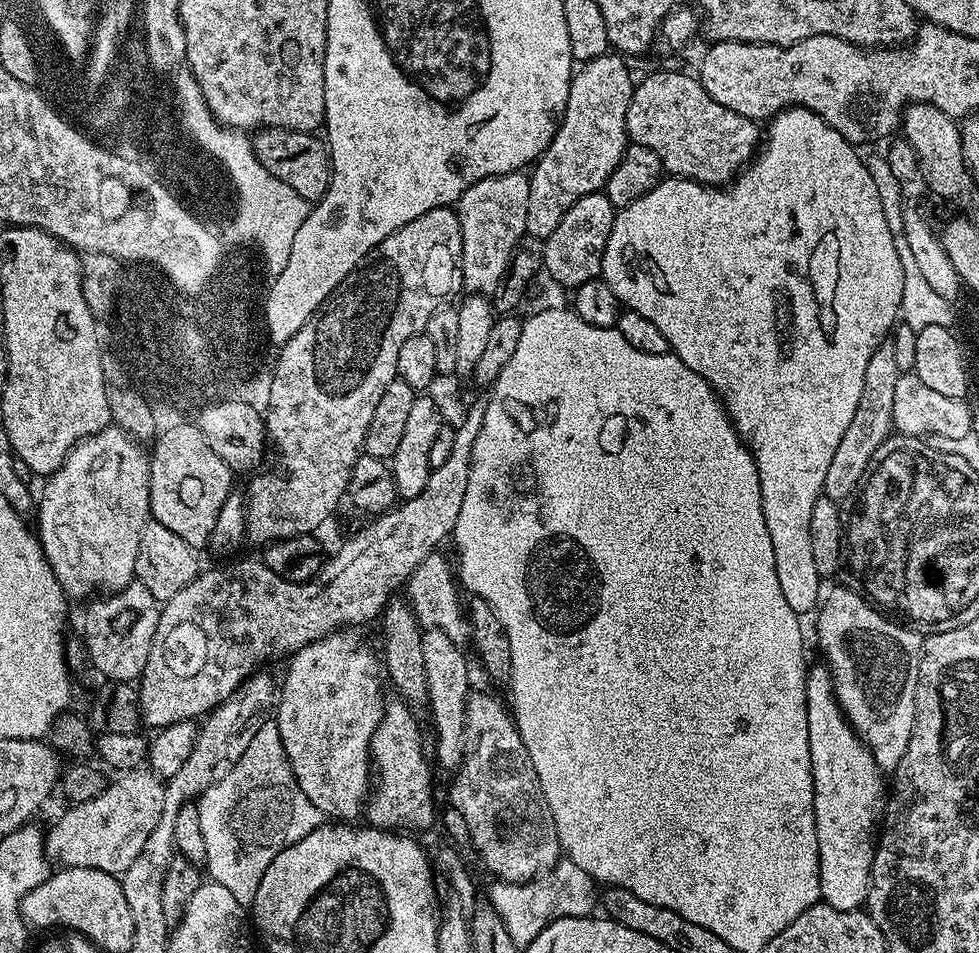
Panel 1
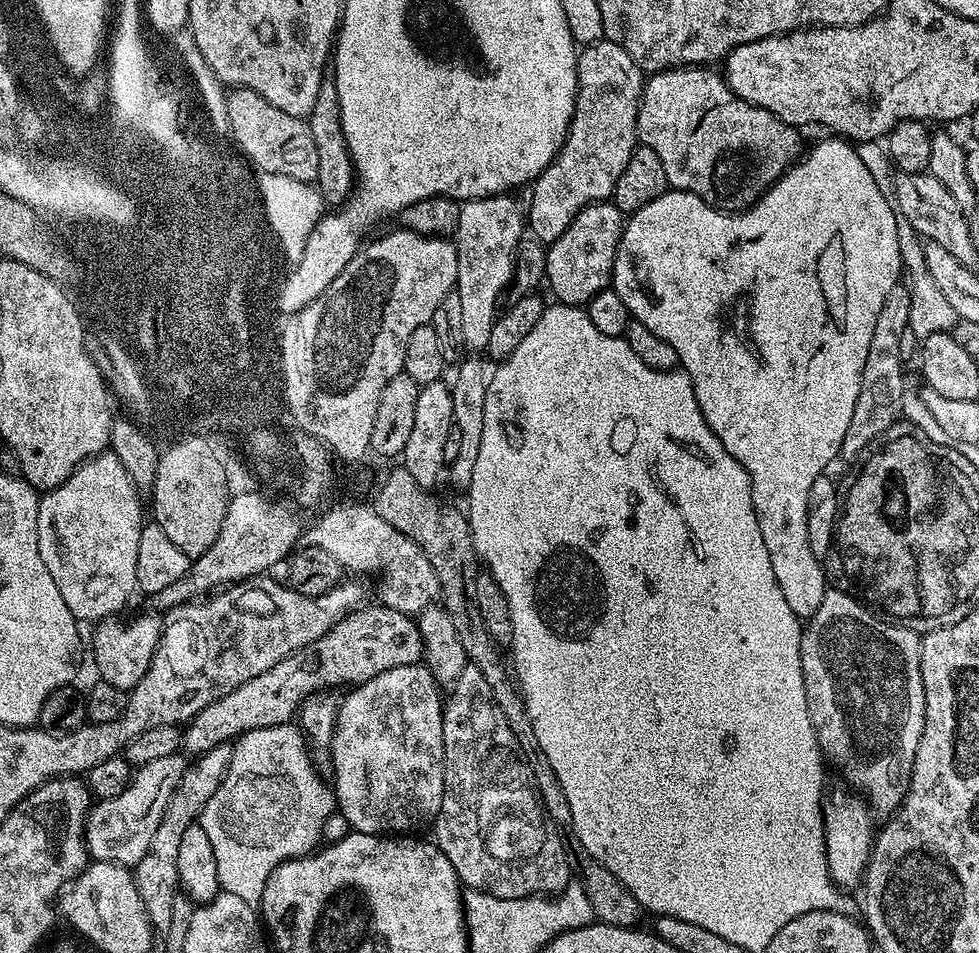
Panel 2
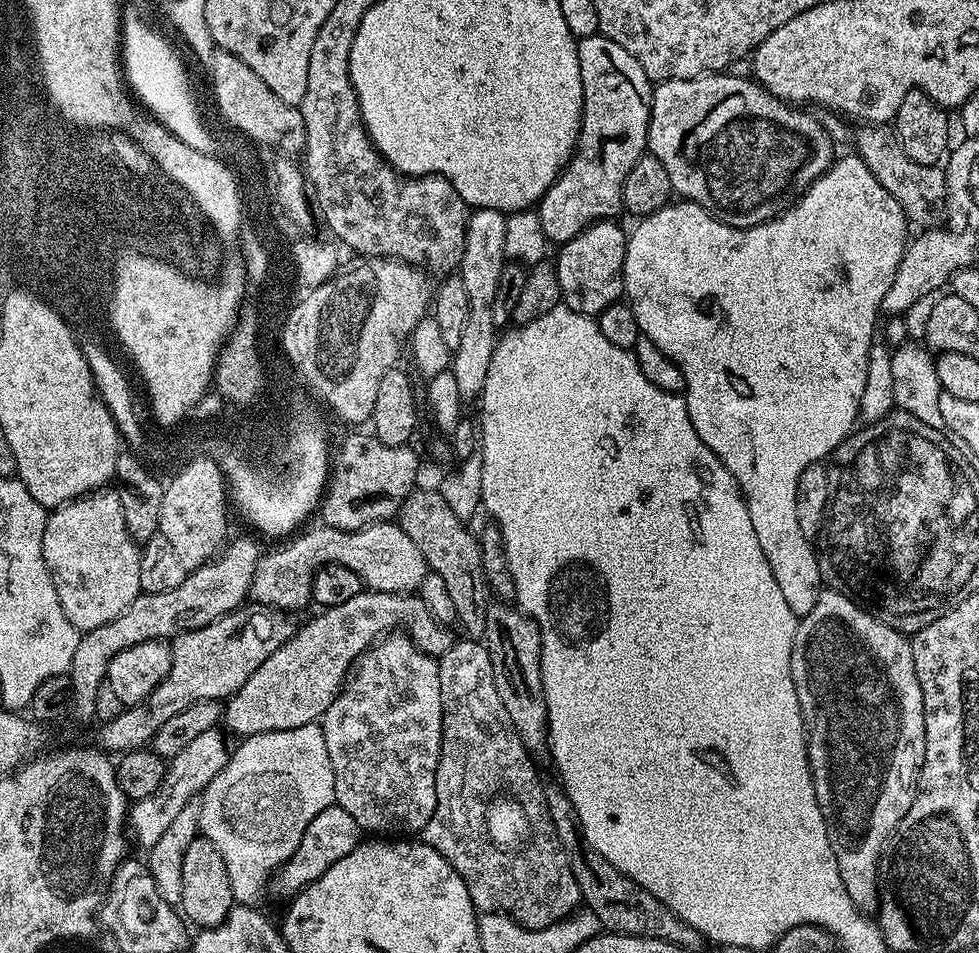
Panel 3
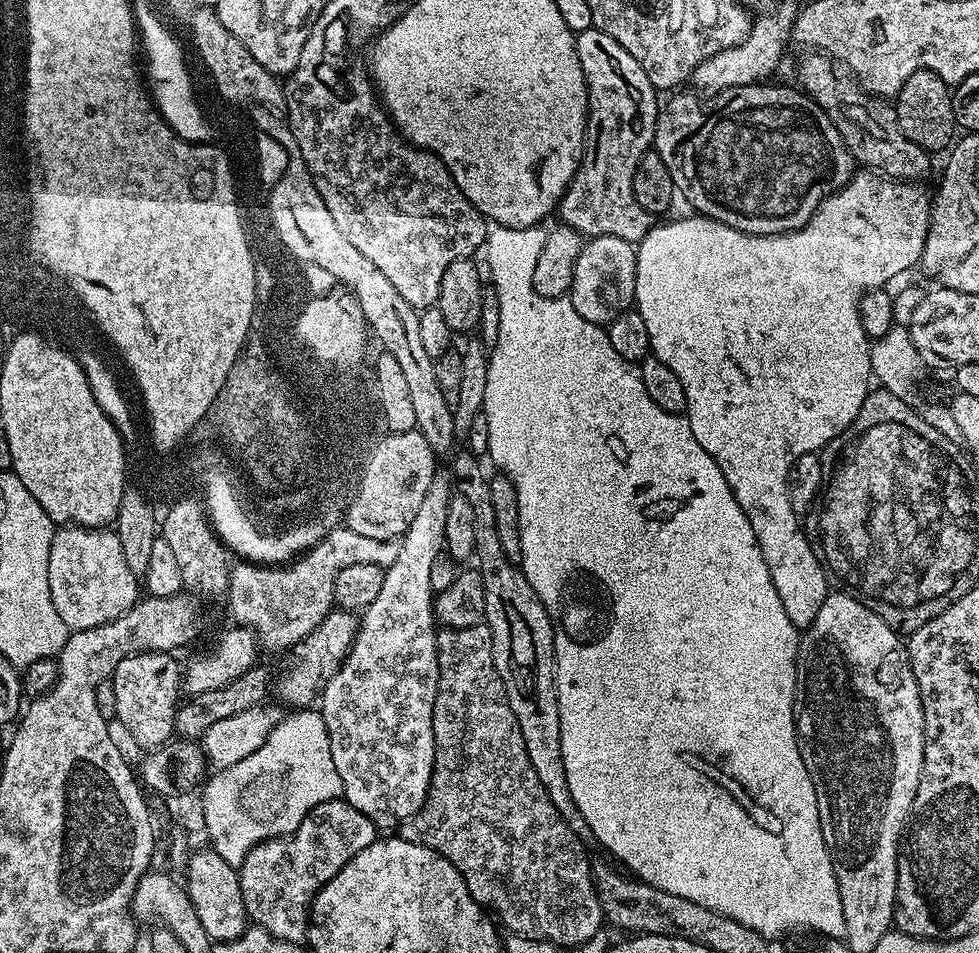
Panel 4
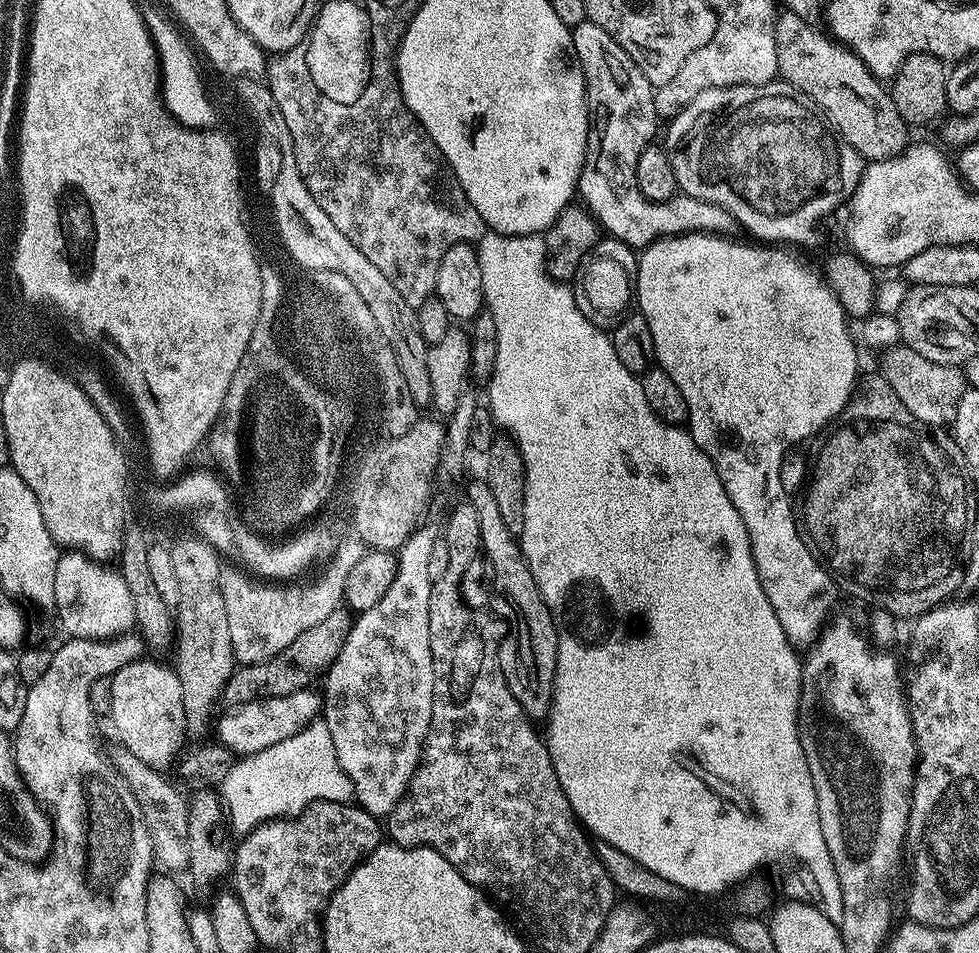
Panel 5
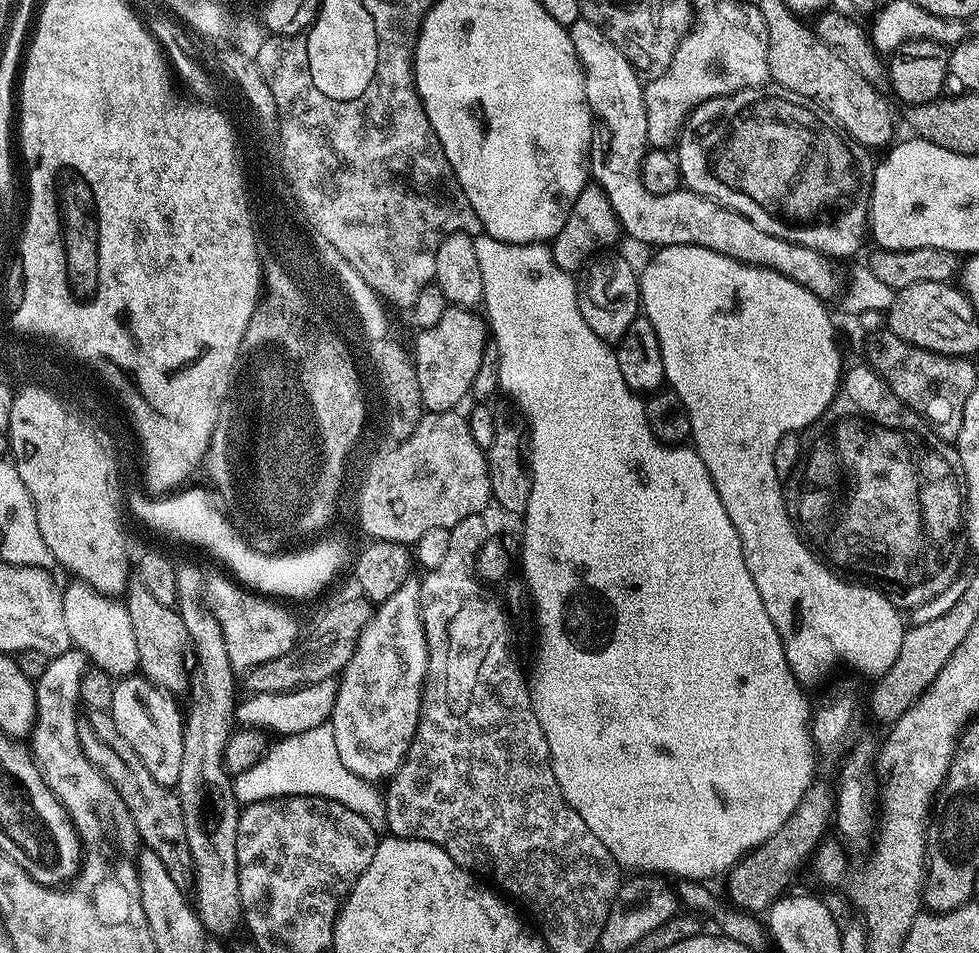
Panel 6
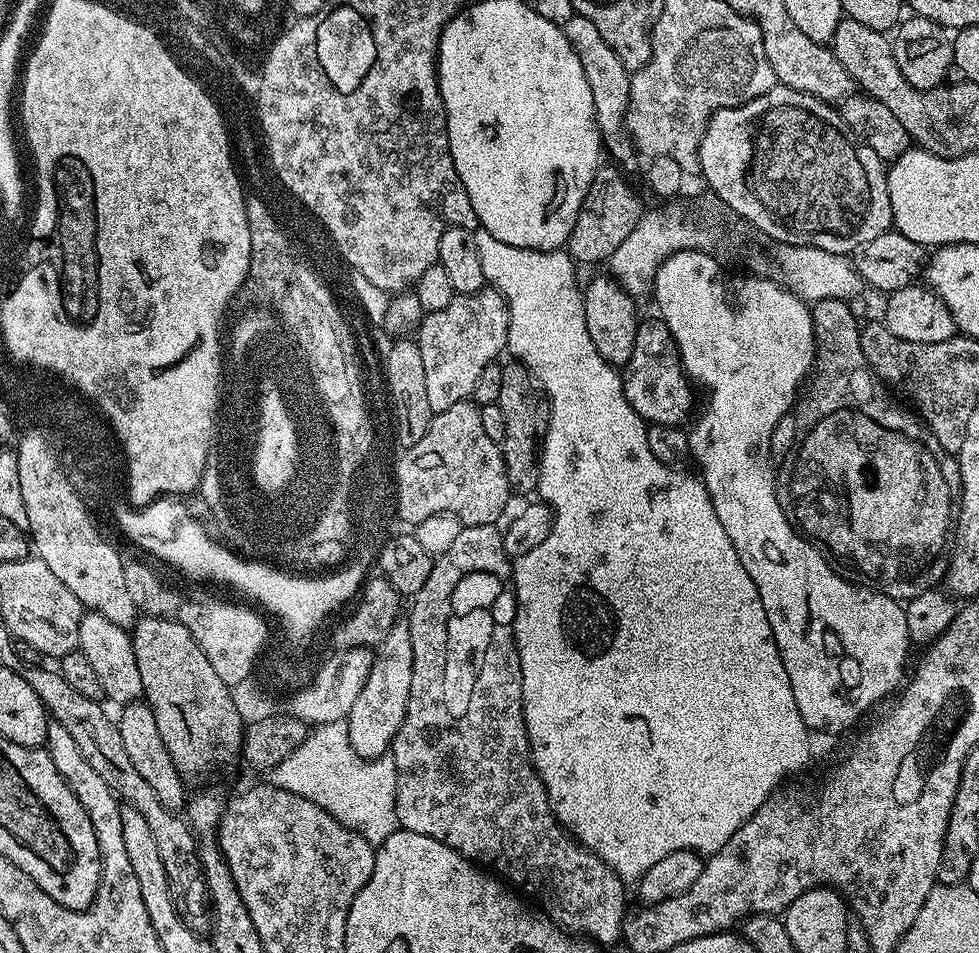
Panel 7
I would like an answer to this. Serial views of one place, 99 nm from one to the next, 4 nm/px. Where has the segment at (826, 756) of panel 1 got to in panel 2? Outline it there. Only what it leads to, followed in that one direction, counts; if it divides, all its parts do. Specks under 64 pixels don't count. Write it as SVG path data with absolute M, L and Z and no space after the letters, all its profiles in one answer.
M831 789L830 795L824 801L824 853L832 880L844 890L861 883L864 871L868 868L868 856L872 853L874 813L868 806L868 801L861 798L855 791Z

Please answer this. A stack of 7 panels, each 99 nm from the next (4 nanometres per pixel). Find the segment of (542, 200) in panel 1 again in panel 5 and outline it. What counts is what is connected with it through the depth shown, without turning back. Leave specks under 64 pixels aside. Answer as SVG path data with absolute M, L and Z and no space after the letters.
M589 19L583 20L577 28L572 29L572 41L584 75L584 88L588 92L588 107L591 119L594 121L588 134L588 149L584 159L584 169L580 175L578 196L579 199L585 200L581 201L595 216L601 229L611 239L626 244L633 250L643 250L655 240L662 240L666 236L686 236L690 232L731 237L735 233L732 231L737 231L738 225L729 212L722 210L722 206L705 200L689 199L687 201L688 220L680 220L680 211L684 208L683 202L685 203L683 199L677 198L668 200L665 204L659 204L650 202L644 197L642 190L638 190L638 178L636 177L638 157L642 155L642 150L646 150L648 144L653 143L655 136L652 135L655 134L656 123L658 123L654 86L646 78L646 74L638 70L630 54L626 54L626 50L622 50L622 46L618 46L618 42L614 42L614 38L610 38L610 34L602 30L602 26L593 24Z

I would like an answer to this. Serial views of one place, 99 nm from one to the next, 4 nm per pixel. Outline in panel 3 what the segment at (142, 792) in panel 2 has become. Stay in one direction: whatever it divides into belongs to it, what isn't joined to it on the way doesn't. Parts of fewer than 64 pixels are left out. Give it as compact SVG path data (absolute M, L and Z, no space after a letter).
M219 727L206 730L206 734L198 734L177 756L171 757L167 765L164 781L160 784L160 789L141 800L135 801L128 809L127 827L130 829L130 836L141 844L144 850L152 848L158 838L162 838L166 826L178 818L182 806L186 806L188 801L199 797L203 793L211 780L224 769L230 755L230 744L224 741L225 733Z

